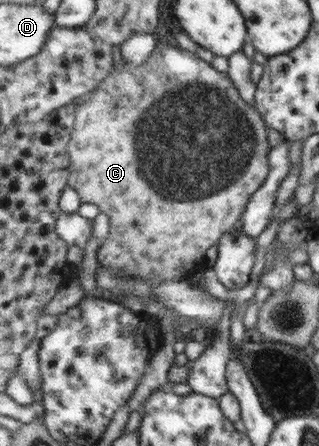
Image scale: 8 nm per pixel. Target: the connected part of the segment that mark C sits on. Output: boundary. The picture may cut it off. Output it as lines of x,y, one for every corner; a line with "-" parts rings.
159,43
158,48
154,54
150,55
150,58
145,63
142,63
138,66
132,66
130,61
127,61
122,56
123,63
119,70
113,70
98,86
94,89
89,95
91,96
87,101
84,101
84,104
78,102
77,106
77,119
75,122
75,127
73,128
72,138
69,142
69,157
71,160
71,175
69,176
69,185
78,192
81,196
82,202
88,202
90,204
95,204
98,206
101,212
106,213
110,218
110,231
109,235
106,238
105,242
101,245
97,252
97,262
98,267
112,267
119,272
119,275
126,275
131,277
138,277
139,279
148,281
149,283
161,283
167,280
174,281
174,278
184,278
184,276
192,276
196,271
199,271
200,266
206,262
206,252
214,246
214,244
219,244
222,238
222,235
226,234
228,231
232,231
236,222
242,218
244,210
246,210
246,204
250,202
252,195
264,184
264,180
268,178
268,172
270,172
270,166
268,166
269,152
271,151
271,144
268,142
268,125
262,119
261,114
258,110
255,109
254,105
247,104
247,101
242,97
242,92
239,91
239,88
235,85
235,82
229,77
227,73
218,72
212,64
206,62
202,57
184,50
179,46
170,46
167,43

